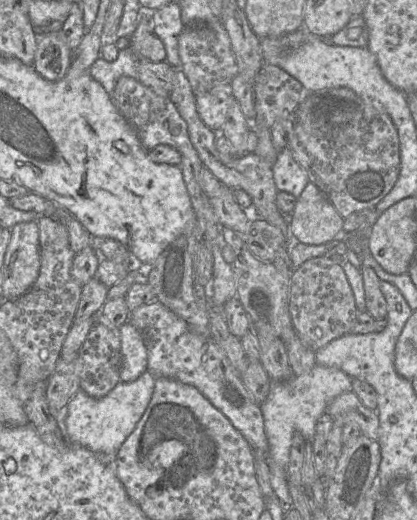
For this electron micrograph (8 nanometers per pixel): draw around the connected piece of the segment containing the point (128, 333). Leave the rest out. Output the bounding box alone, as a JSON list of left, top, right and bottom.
[119,321,147,382]

